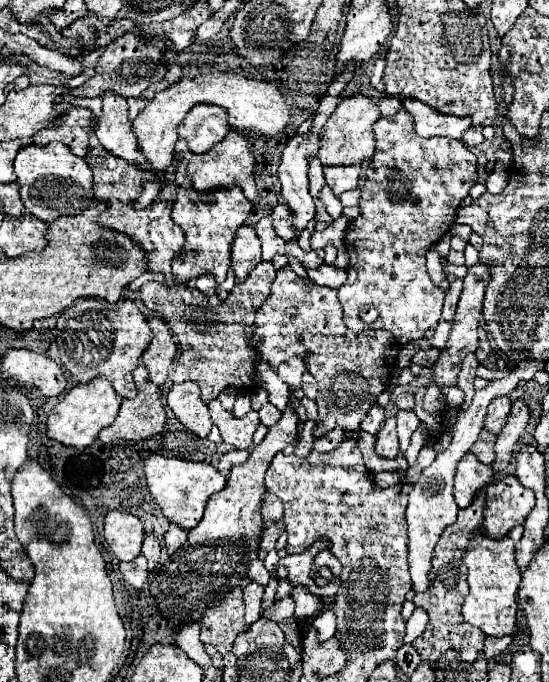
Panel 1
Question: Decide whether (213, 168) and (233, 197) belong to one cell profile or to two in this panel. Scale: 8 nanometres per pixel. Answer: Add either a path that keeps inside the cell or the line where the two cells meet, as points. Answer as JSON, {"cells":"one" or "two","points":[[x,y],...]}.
{"cells":"two","points":[[205,191],[211,192],[215,189],[228,189],[232,188],[233,186],[239,186],[244,191],[244,194],[247,195],[247,197],[252,202]]}

